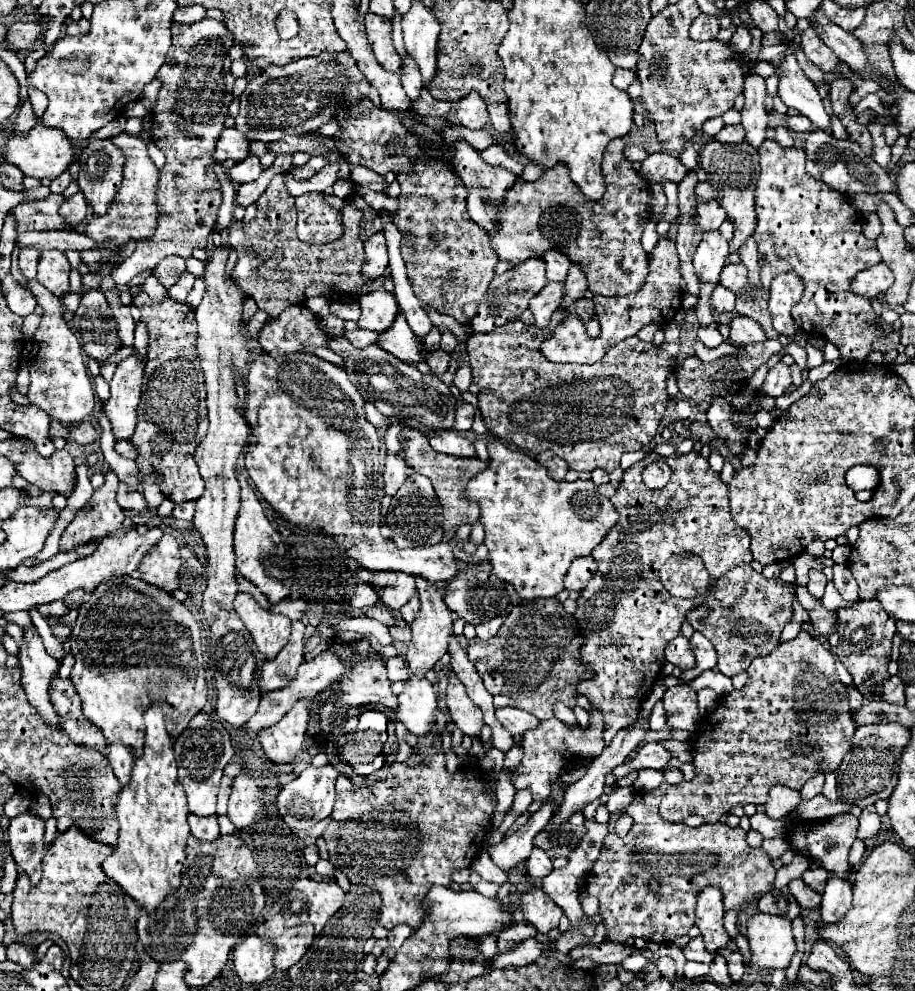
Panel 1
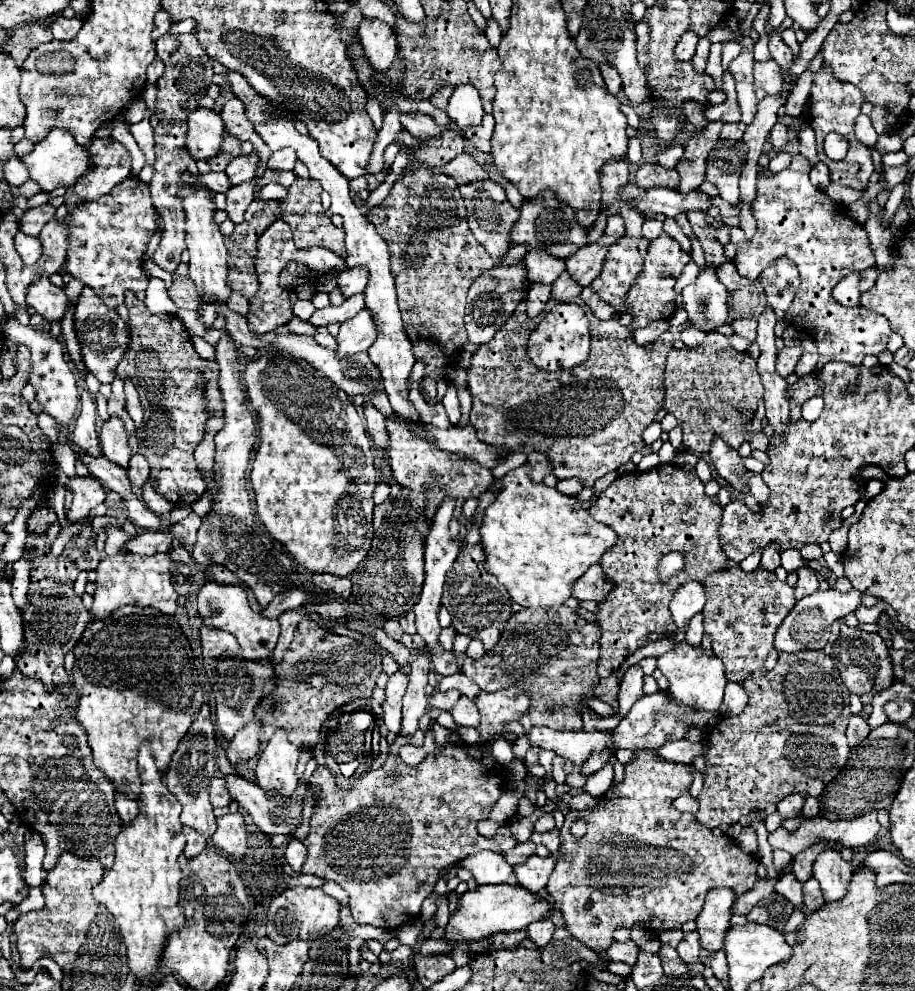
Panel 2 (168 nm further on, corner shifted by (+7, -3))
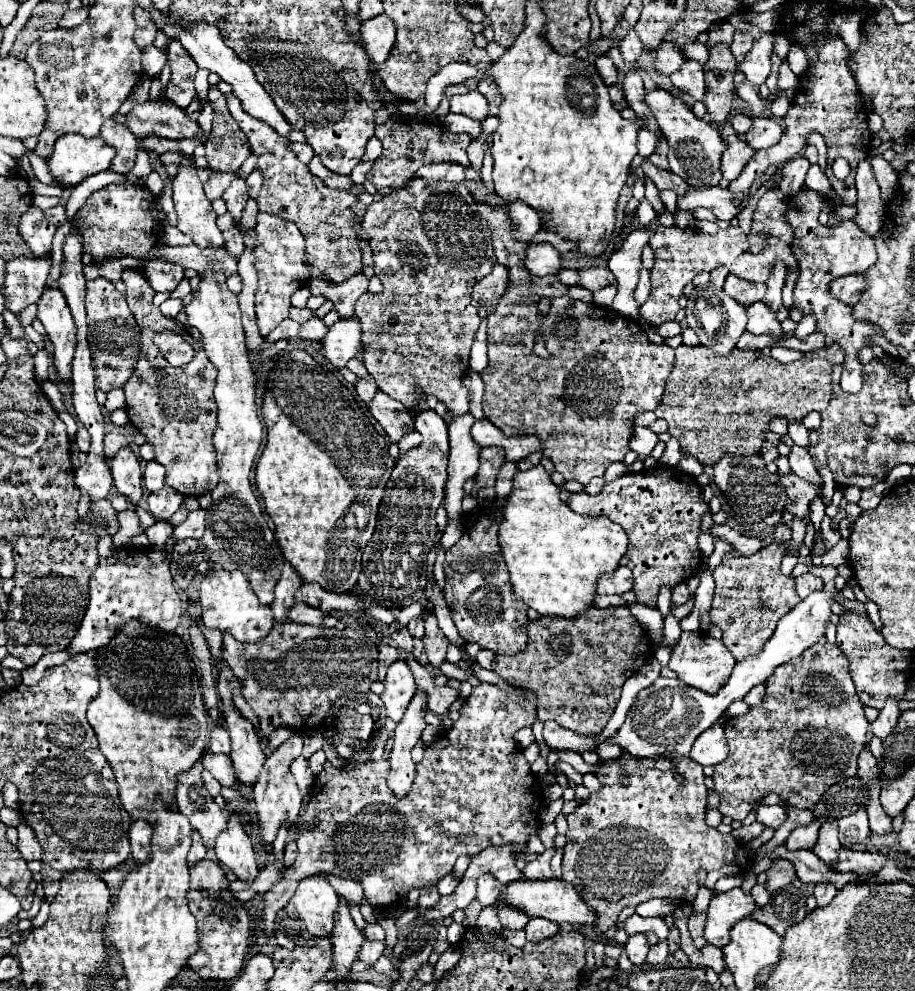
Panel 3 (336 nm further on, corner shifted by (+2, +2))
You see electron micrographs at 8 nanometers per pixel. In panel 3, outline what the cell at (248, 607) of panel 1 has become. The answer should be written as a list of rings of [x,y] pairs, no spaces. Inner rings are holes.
[[[215,569],[209,575],[205,575],[199,587],[199,603],[203,607],[205,627],[227,631],[243,643],[253,643],[267,637],[267,633],[275,623],[271,607],[265,607],[257,601],[255,593],[249,589],[247,577],[241,571]]]

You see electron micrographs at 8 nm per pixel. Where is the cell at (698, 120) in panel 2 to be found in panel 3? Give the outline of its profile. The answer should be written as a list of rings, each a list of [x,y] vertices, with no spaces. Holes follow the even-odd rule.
[[[687,60],[678,71],[671,75],[671,81],[681,93],[685,93],[696,101],[702,101],[705,96],[703,66],[694,60]]]

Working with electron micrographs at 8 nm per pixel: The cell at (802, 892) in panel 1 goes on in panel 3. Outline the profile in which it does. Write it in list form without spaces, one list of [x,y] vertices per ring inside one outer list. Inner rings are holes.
[[[777,859],[767,869],[765,889],[767,891],[777,891],[781,887],[787,887],[793,881],[793,877],[795,877],[795,867],[789,861],[785,861],[785,859]]]

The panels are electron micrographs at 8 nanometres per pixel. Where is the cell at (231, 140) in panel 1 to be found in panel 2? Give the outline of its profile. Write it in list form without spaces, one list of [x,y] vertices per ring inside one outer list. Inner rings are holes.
[[[200,108],[198,112],[190,114],[188,120],[188,132],[190,132],[190,154],[194,160],[210,160],[220,152],[222,140],[224,140],[224,122],[218,112]]]

